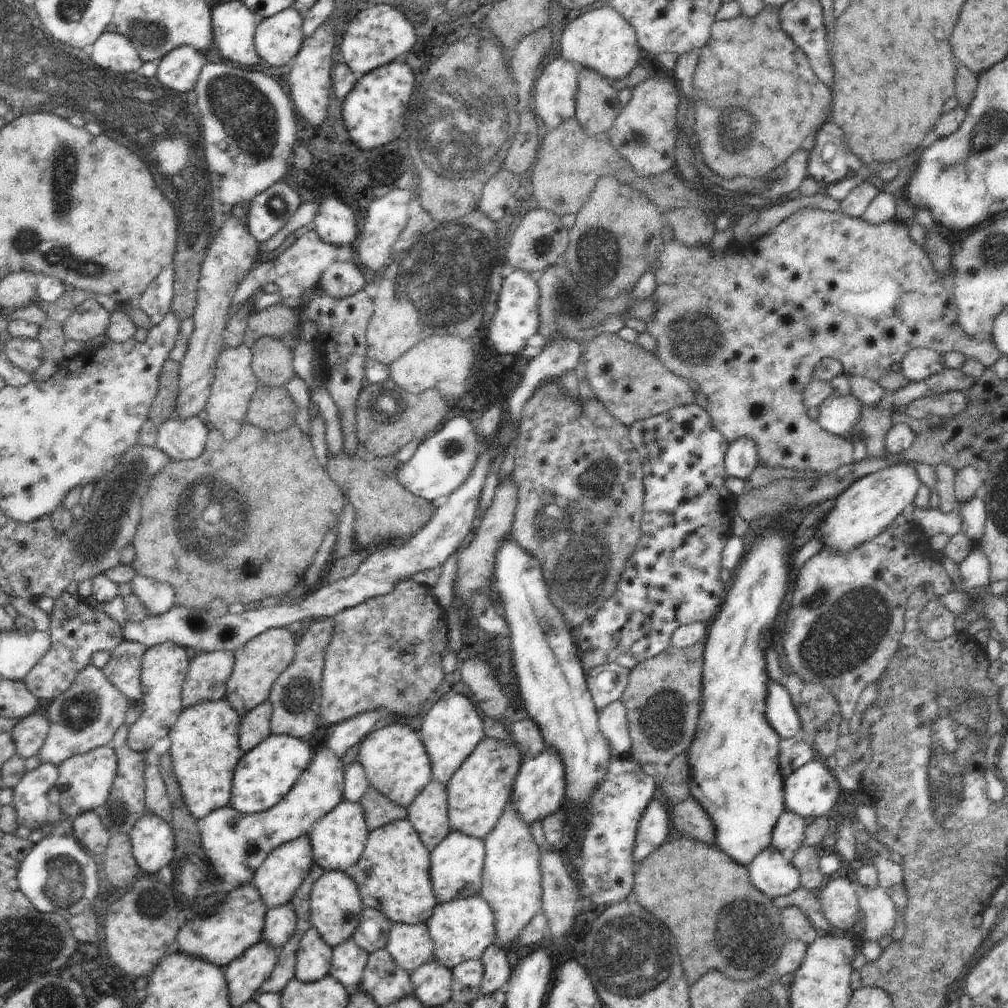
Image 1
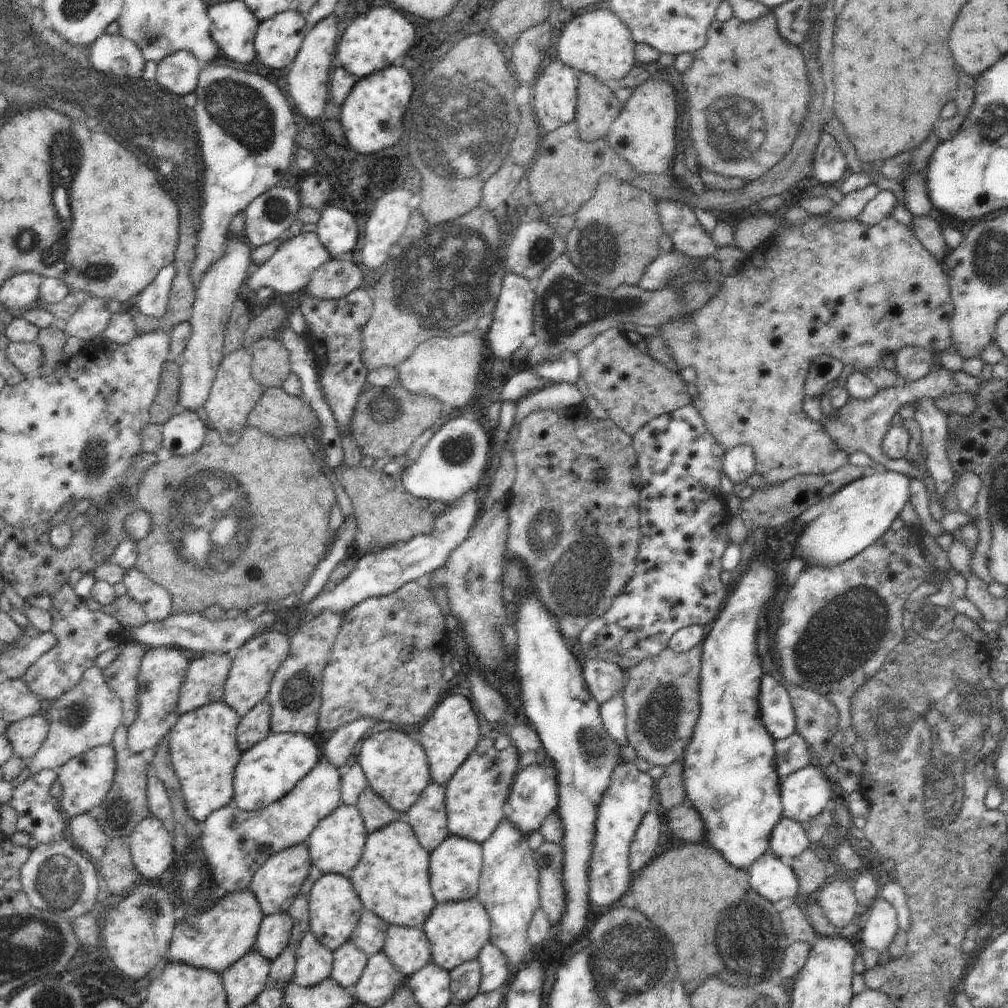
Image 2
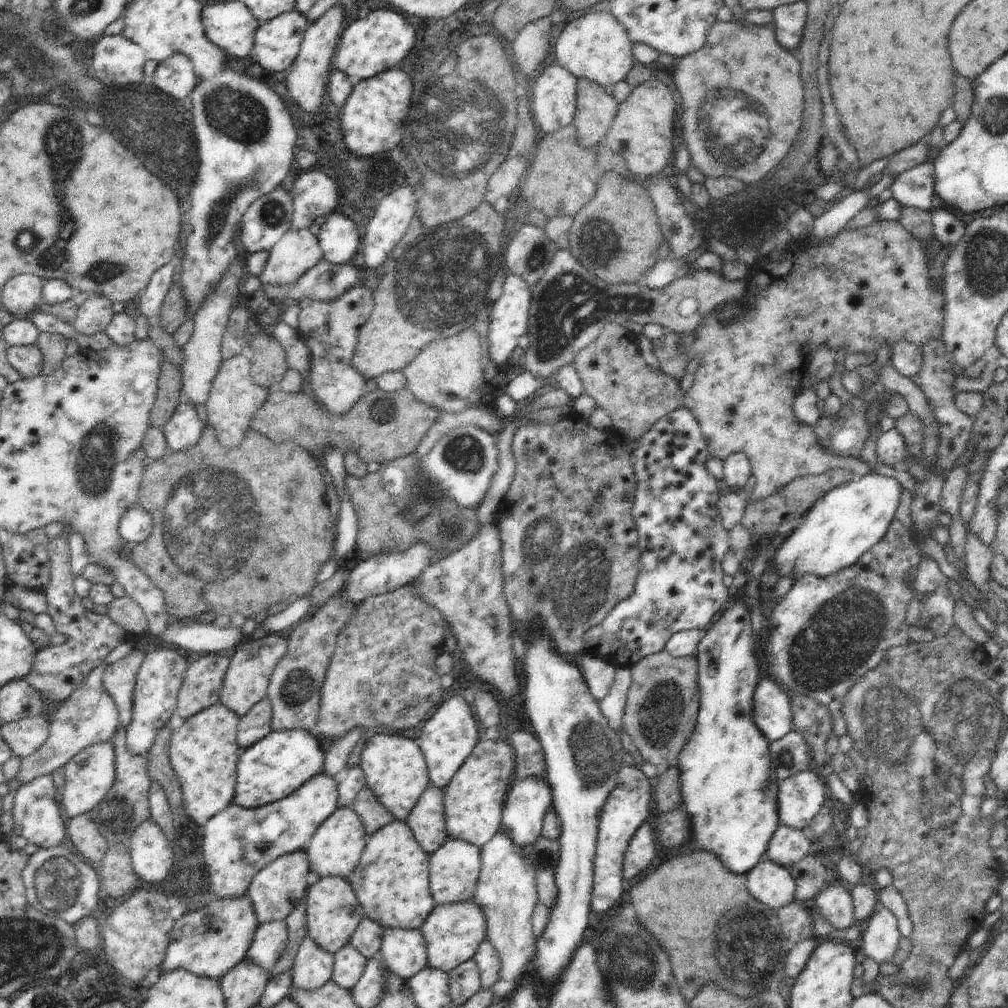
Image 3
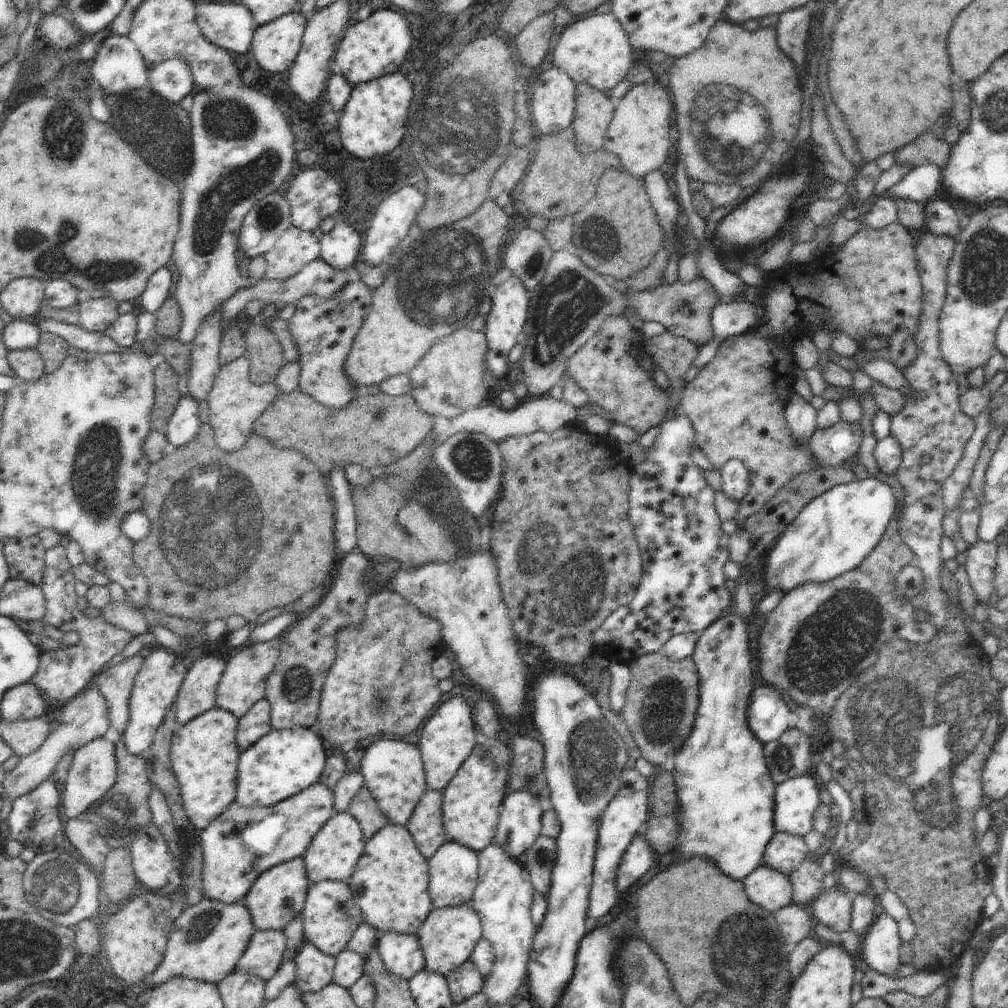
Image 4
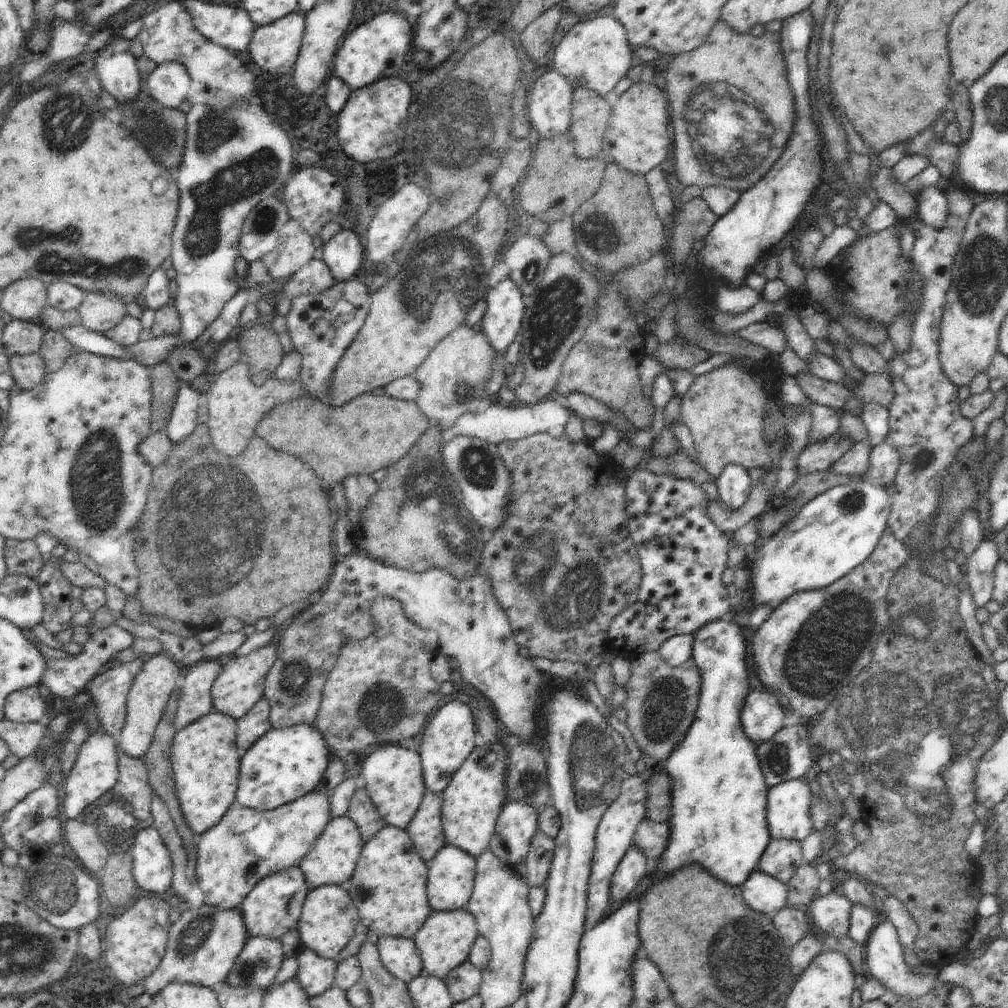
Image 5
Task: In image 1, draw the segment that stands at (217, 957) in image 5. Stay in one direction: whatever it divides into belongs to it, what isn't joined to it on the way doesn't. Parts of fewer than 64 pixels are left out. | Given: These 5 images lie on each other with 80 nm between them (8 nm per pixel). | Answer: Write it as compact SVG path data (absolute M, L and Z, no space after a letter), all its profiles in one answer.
M248 883L229 890L218 908L206 918L187 920L177 932L172 952L182 953L225 968L261 940L267 906L258 889Z

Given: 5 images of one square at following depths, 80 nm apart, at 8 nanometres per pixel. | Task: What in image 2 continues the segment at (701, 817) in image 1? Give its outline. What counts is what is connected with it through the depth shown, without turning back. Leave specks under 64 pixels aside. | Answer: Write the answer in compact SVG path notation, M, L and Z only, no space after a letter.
M688 800L677 808L669 810L664 815L664 822L668 824L670 838L684 840L686 843L703 842L704 840L702 838L705 833L703 820Z

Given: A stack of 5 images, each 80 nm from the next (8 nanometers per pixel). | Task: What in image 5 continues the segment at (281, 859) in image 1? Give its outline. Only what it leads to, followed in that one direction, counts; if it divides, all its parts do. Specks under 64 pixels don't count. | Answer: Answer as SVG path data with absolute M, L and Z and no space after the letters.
M299 865L261 880L237 908L243 916L247 935L281 939L289 930L296 929L309 888Z

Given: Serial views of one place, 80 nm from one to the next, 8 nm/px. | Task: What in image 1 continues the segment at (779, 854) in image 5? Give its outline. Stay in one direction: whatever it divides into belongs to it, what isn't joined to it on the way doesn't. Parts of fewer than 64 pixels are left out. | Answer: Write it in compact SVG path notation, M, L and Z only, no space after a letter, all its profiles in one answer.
M784 809L771 834L771 845L791 857L803 845L807 824L804 817Z

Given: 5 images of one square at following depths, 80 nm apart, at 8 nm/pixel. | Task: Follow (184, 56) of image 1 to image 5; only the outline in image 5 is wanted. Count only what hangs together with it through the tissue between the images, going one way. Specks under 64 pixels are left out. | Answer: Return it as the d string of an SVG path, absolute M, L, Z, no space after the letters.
M170 61L158 65L147 82L147 90L155 101L177 109L188 94L191 78L183 64Z

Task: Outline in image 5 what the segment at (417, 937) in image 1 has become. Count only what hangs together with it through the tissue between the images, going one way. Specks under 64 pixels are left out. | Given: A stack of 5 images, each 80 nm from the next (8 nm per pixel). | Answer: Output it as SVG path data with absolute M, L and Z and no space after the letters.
M380 937L377 947L384 968L389 970L394 978L408 984L421 974L422 959L414 939Z

